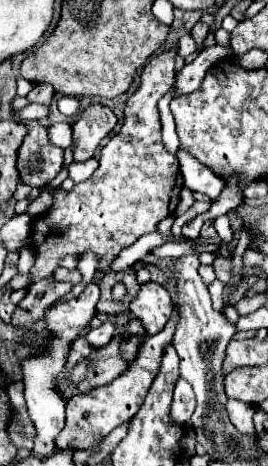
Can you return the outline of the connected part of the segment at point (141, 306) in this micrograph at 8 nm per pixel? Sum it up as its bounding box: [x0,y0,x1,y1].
[129,282,171,336]

